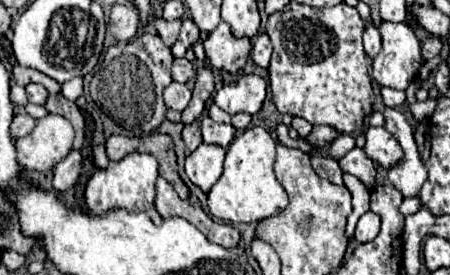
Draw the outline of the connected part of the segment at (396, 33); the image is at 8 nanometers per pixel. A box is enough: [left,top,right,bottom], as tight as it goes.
[371,22,423,90]

